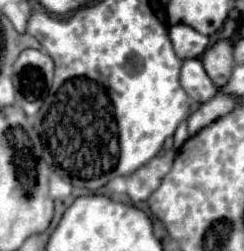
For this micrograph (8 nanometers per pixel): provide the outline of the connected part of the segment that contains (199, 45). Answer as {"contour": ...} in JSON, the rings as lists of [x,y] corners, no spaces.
{"contour":[[[173,25],[169,29],[169,37],[173,43],[173,49],[179,59],[191,59],[191,57],[201,57],[203,51],[209,45],[209,37],[197,33],[189,25]]]}

